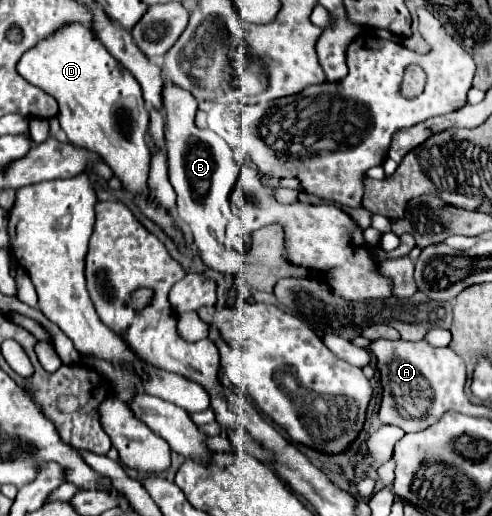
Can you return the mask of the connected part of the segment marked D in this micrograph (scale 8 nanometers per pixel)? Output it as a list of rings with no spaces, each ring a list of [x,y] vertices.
[[[66,23],[28,49],[16,69],[28,83],[40,87],[58,101],[58,121],[68,141],[76,147],[98,153],[98,157],[120,179],[122,189],[132,195],[136,207],[160,225],[184,255],[198,255],[194,245],[186,241],[178,217],[170,209],[160,207],[150,195],[150,149],[144,141],[148,131],[148,111],[144,107],[140,85],[134,75],[106,51],[94,33],[82,23]]]

